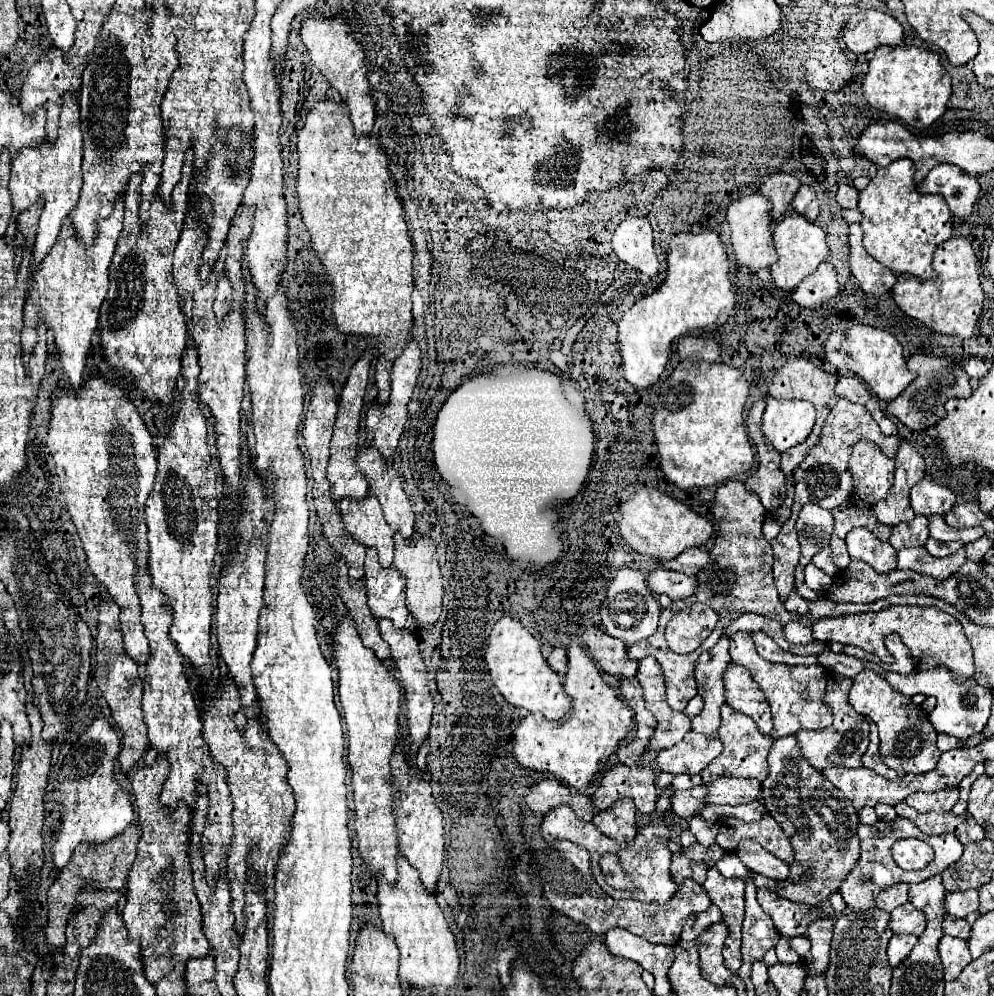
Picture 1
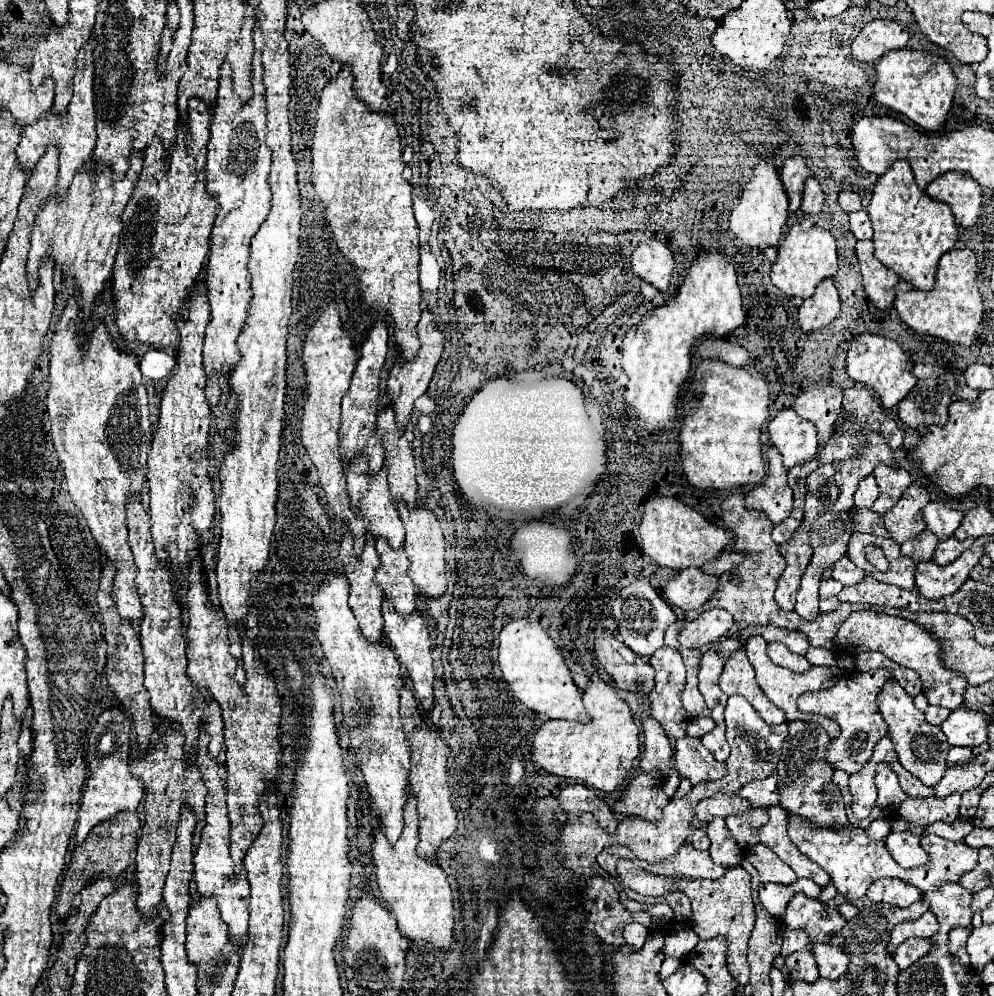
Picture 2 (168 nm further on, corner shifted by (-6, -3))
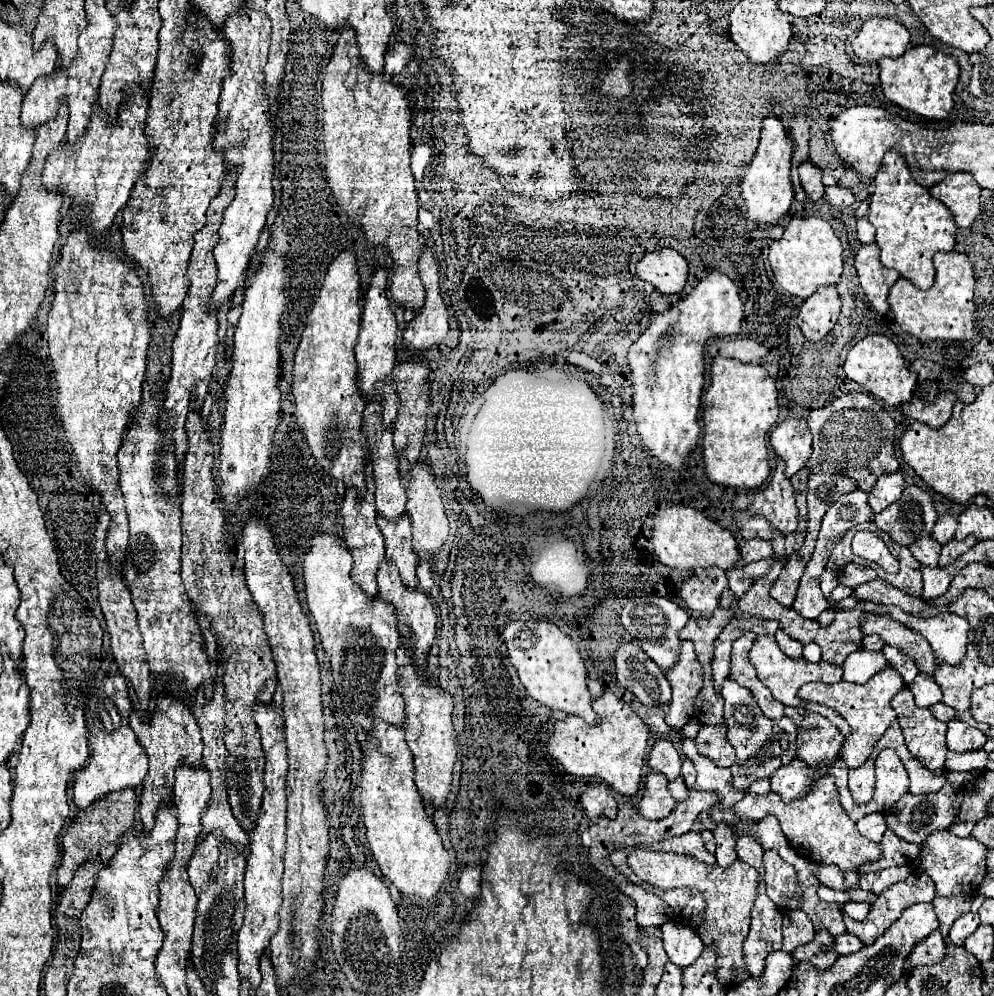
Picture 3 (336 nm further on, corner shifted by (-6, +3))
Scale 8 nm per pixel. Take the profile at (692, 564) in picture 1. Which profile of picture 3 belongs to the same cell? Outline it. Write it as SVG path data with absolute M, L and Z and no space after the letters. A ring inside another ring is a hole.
M751 540L751 542L745 542L745 544L741 546L741 560L737 562L735 568L745 566L745 564L749 564L749 562L757 562L757 560L769 558L771 554L773 554L771 544L765 542L765 540Z

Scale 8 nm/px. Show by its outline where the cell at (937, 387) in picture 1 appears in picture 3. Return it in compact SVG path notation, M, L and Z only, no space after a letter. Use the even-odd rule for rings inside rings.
M915 360L911 364L911 370L917 370L919 376L917 376L917 386L915 386L915 396L907 404L901 406L903 414L907 418L919 420L931 428L941 428L949 420L955 400L963 400L963 402L975 400L975 390L963 378L961 370L951 370L951 368L945 368L945 366L931 362L931 360Z

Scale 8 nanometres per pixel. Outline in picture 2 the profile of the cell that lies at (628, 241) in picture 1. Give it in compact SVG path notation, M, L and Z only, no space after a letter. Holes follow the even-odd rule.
M651 238L639 244L633 252L631 264L633 264L633 272L641 280L653 284L659 292L665 292L669 288L669 280L675 270L675 260L671 250L659 240Z

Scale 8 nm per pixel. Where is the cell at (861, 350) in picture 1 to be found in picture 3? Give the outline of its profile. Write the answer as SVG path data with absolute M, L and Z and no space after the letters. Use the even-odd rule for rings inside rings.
M869 334L863 340L859 340L847 354L849 358L849 376L851 380L859 382L865 392L881 400L885 406L899 406L903 402L911 400L911 392L915 388L917 376L911 372L905 364L905 358L901 356L895 342L883 334Z

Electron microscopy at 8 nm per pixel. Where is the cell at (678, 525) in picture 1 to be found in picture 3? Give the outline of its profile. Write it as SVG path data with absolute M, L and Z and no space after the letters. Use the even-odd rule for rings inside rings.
M675 504L671 508L663 508L657 512L651 540L657 558L669 568L693 572L693 570L717 566L727 570L739 560L735 536L729 530L721 528L717 522L705 518L699 510L685 504Z

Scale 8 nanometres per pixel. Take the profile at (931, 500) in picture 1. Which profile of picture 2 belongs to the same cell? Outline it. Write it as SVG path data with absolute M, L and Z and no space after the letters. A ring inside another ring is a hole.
M929 502L929 506L923 508L923 516L927 522L927 528L943 542L953 536L953 532L959 528L963 514L957 510L949 510L939 502Z

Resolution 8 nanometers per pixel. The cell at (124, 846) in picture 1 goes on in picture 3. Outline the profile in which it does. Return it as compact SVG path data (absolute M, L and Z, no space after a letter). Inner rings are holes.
M133 790L113 792L111 796L105 796L103 800L97 800L91 808L77 814L77 820L67 828L63 836L63 858L61 866L57 868L57 884L65 888L79 870L79 864L85 864L87 860L99 860L103 864L111 862L113 854L117 852L117 844L125 832L131 830L133 818L135 818L137 798Z

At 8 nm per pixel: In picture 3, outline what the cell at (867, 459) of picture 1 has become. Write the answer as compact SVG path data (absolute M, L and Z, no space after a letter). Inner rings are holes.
M901 470L883 474L883 478L879 478L873 490L867 494L869 506L873 508L873 512L883 512L889 504L899 500L903 490L905 490L905 476L901 474Z

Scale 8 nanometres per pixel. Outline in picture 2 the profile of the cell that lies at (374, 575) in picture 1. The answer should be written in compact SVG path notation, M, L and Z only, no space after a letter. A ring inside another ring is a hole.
M377 538L377 554L381 558L381 566L377 570L377 584L383 588L385 598L391 598L395 610L399 614L409 616L417 610L417 594L415 586L407 574L409 560L403 548L393 550L387 538Z

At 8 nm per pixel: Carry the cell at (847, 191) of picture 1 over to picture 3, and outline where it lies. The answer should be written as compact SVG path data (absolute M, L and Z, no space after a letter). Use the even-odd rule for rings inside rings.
M827 186L825 188L825 198L833 206L839 206L839 208L851 206L855 202L855 194L849 188L843 188L843 186Z

